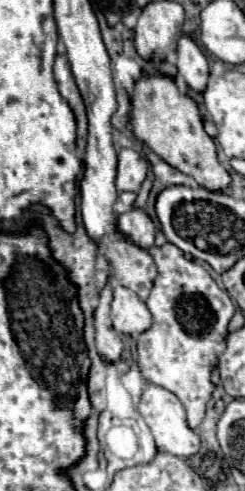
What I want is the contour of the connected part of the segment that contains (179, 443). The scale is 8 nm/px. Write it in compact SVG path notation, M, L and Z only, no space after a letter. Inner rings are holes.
M147 385L143 389L143 395L141 395L139 413L143 415L145 423L149 425L159 451L165 451L165 453L171 453L171 455L177 455L177 457L183 457L183 459L187 459L187 457L191 457L199 451L199 447L201 447L199 435L187 425L183 403L171 391L157 387L157 385Z

